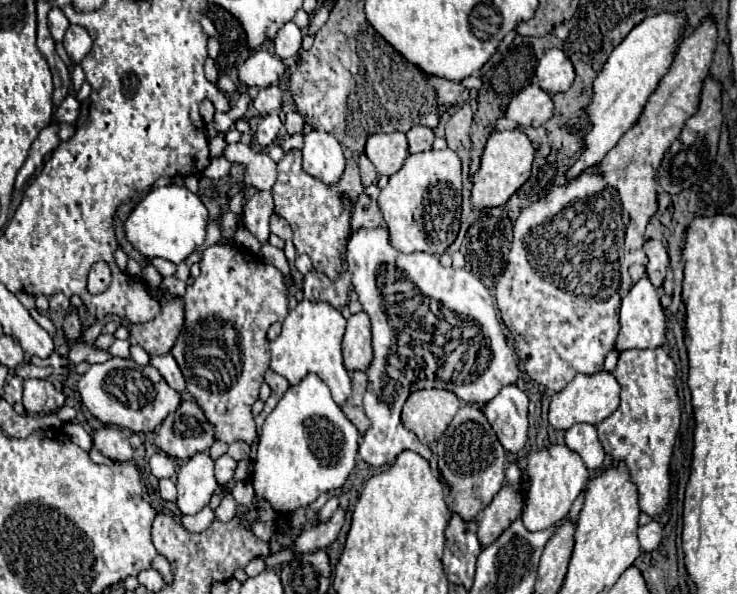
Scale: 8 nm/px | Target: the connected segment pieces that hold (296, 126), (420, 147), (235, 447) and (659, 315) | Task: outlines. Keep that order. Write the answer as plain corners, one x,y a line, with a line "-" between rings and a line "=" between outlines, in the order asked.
288,112
286,114
286,122
284,122
288,134
302,134
304,128
304,118
298,112
=
414,126
414,128
410,128
410,132
406,132
406,138
408,138
410,154
416,154
416,152
424,152
424,150
432,148
434,132
426,126
=
236,442
236,444
230,444
227,454
234,458
236,461
240,461
248,458
250,453
250,445
244,444
244,442
=
642,278
628,294
622,298
620,308
620,334
616,340
616,350
632,350
632,348
658,348
666,340
666,314
660,306
658,290
650,284
648,278

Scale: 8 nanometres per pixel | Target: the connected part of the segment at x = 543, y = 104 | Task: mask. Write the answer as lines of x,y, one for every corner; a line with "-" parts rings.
528,84
510,100
506,108
506,118
514,120
518,126
528,128
528,126
542,126
554,112
550,96
538,86
538,84

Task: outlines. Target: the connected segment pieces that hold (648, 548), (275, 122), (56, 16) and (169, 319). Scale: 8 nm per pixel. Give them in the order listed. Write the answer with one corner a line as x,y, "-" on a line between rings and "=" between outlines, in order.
650,522
646,526
640,526
638,528
638,540
640,540
640,546
644,552
652,552
654,548
658,548
660,540
662,540
662,528
658,522
=
276,112
262,116
262,120
260,120
258,128
256,128
256,140
258,140
258,144
260,146
270,146
276,140
276,134
278,134
280,126
282,126
282,122
280,122
=
52,6
50,14
48,14
48,26
50,26
52,38
54,38
56,42
60,42
62,36
64,36
64,32
66,32
66,28
70,26
70,22
66,20
64,12
62,12
58,6
=
172,296
162,304
162,312
144,324
130,326
130,342
142,346
150,356
168,354
184,324
184,302

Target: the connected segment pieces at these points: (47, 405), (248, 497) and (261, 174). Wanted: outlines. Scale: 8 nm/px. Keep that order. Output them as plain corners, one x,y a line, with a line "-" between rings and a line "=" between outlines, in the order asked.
24,380
24,408
28,414
48,414
64,405
65,396
52,386
50,380
=
244,478
244,480
238,480
232,488
232,496
236,498
238,502
238,512
240,514
246,514
252,500
254,500
254,488
252,488
252,482
250,478
=
237,142
228,144
223,156
231,163
244,166
246,186
252,186
256,190
272,190
276,182
276,162
268,154
254,152
251,146

